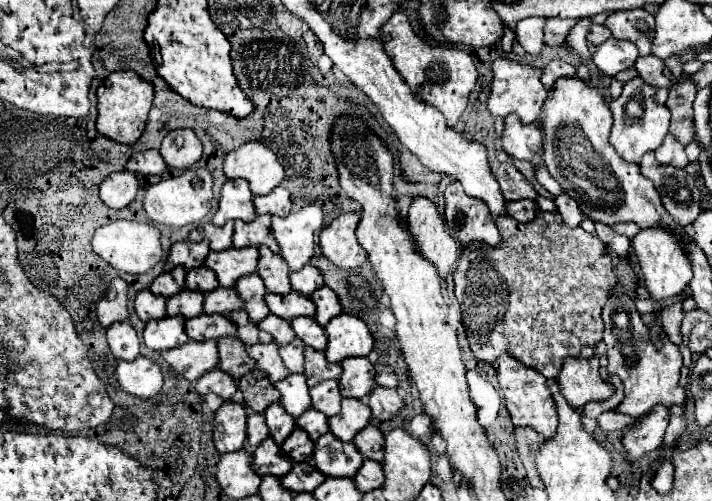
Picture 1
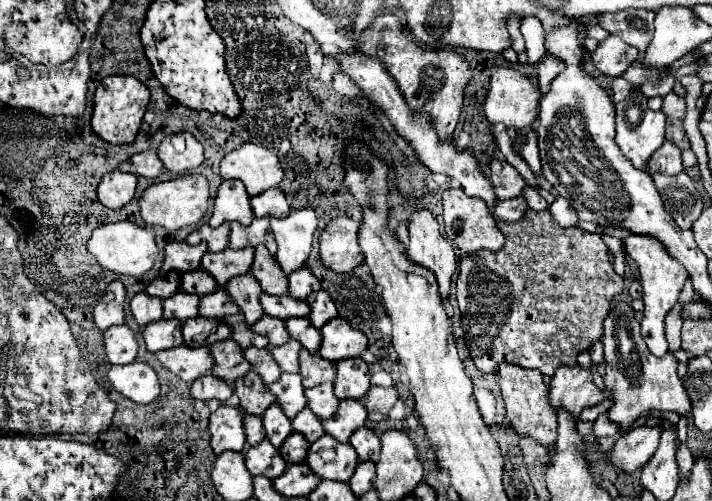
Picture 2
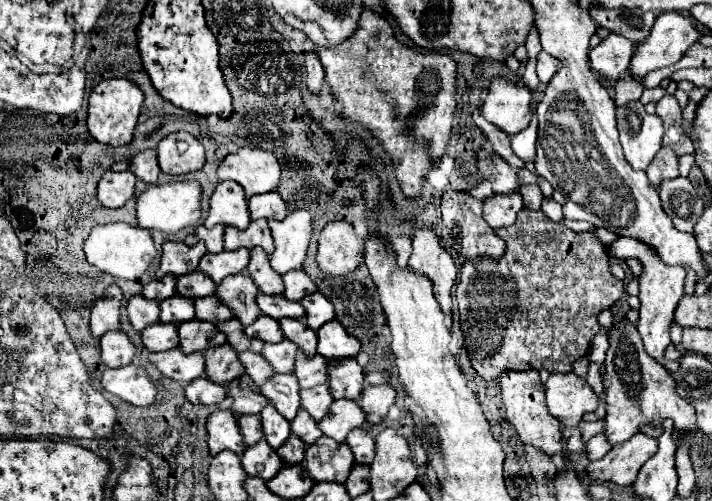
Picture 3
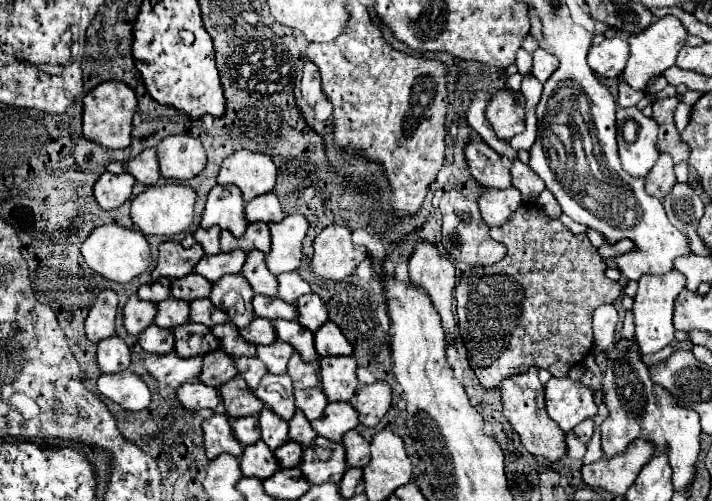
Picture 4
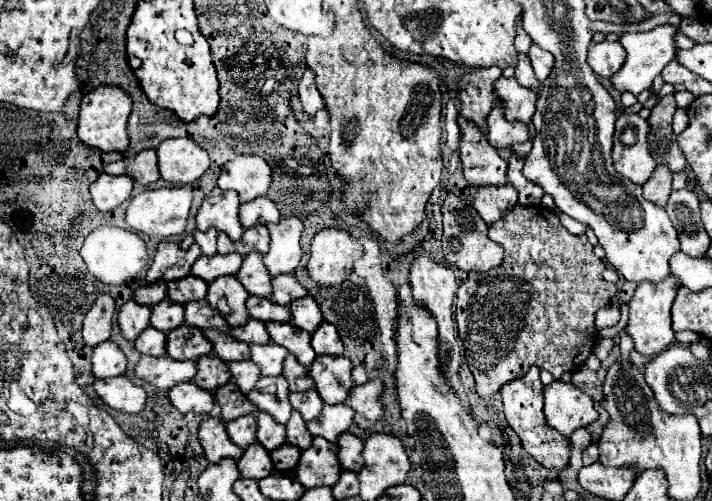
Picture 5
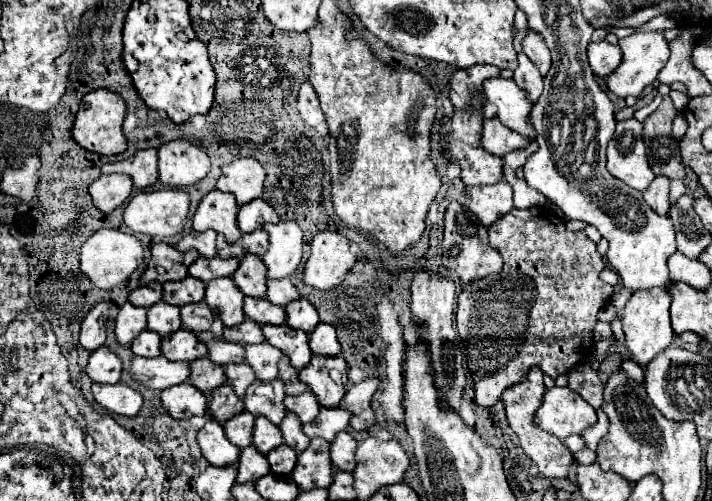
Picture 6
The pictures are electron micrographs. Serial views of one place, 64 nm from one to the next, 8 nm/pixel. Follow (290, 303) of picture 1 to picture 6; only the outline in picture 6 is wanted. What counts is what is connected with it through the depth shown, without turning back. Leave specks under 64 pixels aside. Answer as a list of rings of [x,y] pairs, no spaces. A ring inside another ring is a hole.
[[[244,298],[244,314],[258,324],[286,324],[284,308],[276,308],[264,298]]]

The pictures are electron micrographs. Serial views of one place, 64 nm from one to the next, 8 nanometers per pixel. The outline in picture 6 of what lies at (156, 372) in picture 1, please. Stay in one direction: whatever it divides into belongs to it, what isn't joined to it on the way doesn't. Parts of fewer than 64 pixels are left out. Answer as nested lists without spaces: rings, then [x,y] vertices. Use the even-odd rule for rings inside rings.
[[[116,382],[116,384],[92,384],[92,394],[94,400],[116,414],[124,414],[124,416],[136,416],[138,410],[142,408],[142,394],[134,388],[130,388],[128,384]]]

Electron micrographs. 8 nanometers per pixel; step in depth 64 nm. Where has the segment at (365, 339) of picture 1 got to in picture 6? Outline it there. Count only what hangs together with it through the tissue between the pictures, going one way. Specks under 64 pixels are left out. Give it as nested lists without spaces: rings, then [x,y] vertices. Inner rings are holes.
[[[320,322],[316,326],[316,330],[310,334],[310,348],[312,348],[312,354],[318,354],[318,356],[320,354],[322,356],[326,356],[326,354],[330,354],[330,356],[340,354],[342,348],[340,348],[340,342],[336,338],[334,326]]]

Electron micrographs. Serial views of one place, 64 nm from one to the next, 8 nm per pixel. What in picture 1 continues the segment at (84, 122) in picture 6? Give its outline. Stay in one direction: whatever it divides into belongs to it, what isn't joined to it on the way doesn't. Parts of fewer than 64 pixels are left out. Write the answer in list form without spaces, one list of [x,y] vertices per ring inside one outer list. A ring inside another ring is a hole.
[[[118,70],[112,72],[106,80],[102,80],[96,94],[98,94],[98,120],[96,120],[98,132],[116,142],[134,144],[146,128],[148,112],[154,100],[154,86],[148,84],[144,78],[140,78],[134,70]]]

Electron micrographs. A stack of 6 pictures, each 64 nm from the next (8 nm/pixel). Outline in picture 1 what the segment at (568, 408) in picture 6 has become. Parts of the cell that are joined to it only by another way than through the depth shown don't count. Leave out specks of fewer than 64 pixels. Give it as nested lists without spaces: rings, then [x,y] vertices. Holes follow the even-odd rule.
[[[568,356],[558,374],[562,396],[570,406],[582,408],[592,400],[606,400],[614,394],[614,384],[600,376],[600,356],[574,358]]]

